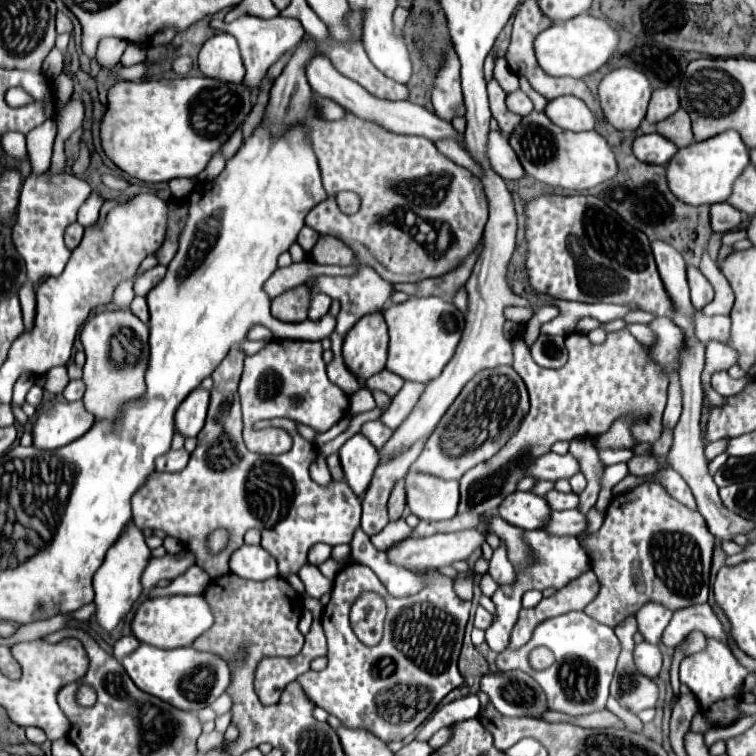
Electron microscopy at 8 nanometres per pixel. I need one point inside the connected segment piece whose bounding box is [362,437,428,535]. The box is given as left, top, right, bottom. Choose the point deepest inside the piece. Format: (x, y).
(374, 515)

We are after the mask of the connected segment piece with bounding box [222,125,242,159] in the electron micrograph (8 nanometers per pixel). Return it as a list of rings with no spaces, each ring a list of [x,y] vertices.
[[[242,125],[228,137],[228,141],[224,143],[224,147],[222,147],[222,153],[224,153],[224,157],[226,159],[230,159],[238,149],[240,149],[240,145],[242,145]]]

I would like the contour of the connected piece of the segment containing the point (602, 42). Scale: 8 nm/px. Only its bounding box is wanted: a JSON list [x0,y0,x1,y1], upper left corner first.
[534,13,618,79]

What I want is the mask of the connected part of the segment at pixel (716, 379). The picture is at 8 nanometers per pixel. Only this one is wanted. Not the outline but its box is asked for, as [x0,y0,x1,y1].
[712,371,748,395]

